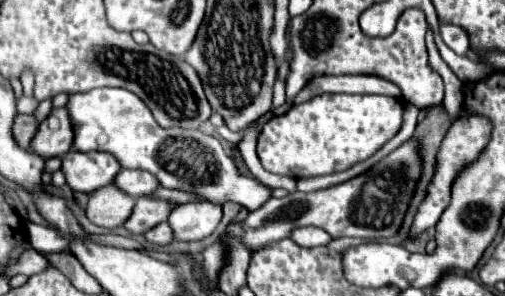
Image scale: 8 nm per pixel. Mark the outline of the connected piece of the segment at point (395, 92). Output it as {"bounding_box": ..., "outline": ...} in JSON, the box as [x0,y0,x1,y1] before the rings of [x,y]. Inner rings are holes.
{"bounding_box":[295,75,401,105],"outline":[[[321,75],[311,79],[307,87],[303,87],[297,97],[295,105],[309,101],[319,93],[377,93],[377,95],[391,95],[400,98],[401,90],[395,83],[375,77],[375,75]]]}

